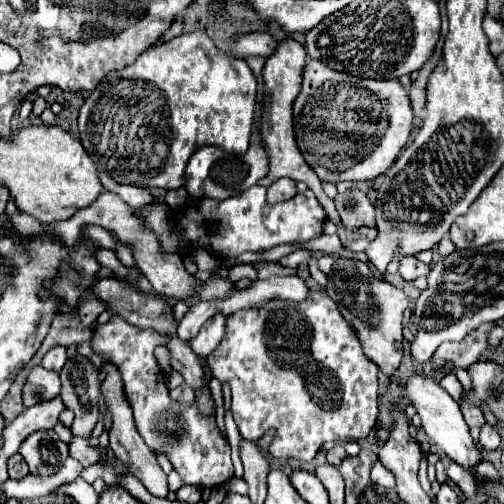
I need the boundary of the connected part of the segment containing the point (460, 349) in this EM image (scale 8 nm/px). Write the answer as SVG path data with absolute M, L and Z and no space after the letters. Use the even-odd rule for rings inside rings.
M496 324L480 326L480 330L472 330L468 338L462 338L460 342L444 342L436 354L432 356L432 372L442 372L446 364L454 364L460 368L468 368L470 364L478 362L480 352L488 348L488 332Z

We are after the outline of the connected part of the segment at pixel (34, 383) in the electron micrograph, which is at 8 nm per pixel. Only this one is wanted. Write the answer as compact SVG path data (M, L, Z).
M34 366L26 378L26 384L22 388L22 400L24 406L34 406L46 400L52 400L60 392L60 378L58 372L46 370L42 366Z

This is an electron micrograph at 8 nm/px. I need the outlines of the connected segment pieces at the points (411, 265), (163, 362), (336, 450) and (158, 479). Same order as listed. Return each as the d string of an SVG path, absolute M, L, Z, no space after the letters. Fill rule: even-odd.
M410 256L410 258L404 258L404 260L400 262L398 272L400 272L400 276L402 276L404 280L414 282L416 278L426 276L426 274L430 272L430 266L428 266L428 264L422 264L418 258L412 258L412 256Z
M157 346L154 355L160 369L162 372L164 372L164 375L166 375L166 377L169 377L173 369L170 366L168 349L165 346Z
M336 444L336 446L332 446L330 450L328 450L328 464L332 464L332 466L340 466L340 462L346 458L346 452L344 452L344 446L342 444Z
M104 366L102 368L106 372L106 380L102 384L102 394L106 398L106 404L112 412L112 428L110 428L110 450L116 458L120 458L128 470L146 486L146 490L156 496L156 498L166 498L168 496L168 484L166 484L166 474L162 472L162 468L156 462L156 456L152 450L148 450L148 446L144 444L144 440L140 440L140 434L134 426L134 418L132 418L132 410L128 406L128 402L124 400L124 390L122 390L122 382L120 382L120 374L116 368L112 366Z

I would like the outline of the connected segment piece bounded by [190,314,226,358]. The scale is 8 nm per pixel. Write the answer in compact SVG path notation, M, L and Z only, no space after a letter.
M222 314L212 316L212 318L200 328L200 332L196 334L196 338L192 338L190 348L192 348L192 352L194 352L198 358L206 358L206 356L218 346L218 342L220 342L222 336L224 336L224 322L226 322L226 316L222 316Z

